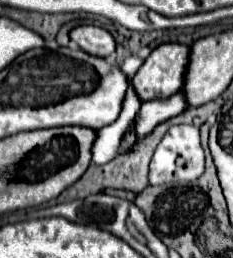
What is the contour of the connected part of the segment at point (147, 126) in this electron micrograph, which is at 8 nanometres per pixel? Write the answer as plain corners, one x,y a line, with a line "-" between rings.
179,90
175,92
173,96
165,98
165,100
149,100
149,102
143,102
141,106
141,112
137,114
137,136
143,138
145,134
149,134
157,124
185,112
189,108
187,100
185,100
185,94

